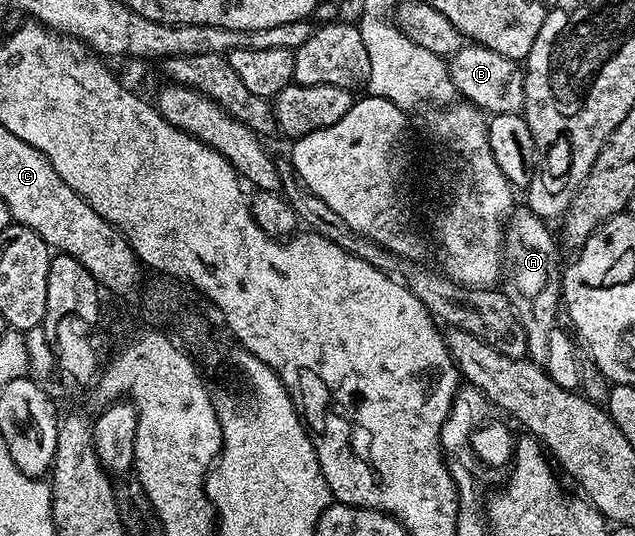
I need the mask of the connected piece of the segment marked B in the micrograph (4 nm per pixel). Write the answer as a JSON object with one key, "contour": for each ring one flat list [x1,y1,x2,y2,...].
{"contour":[[464,44,457,53,450,55,447,71,455,85,456,95,463,94,470,105,493,114,518,114,523,109,525,88,524,67,516,59,506,58,478,44]]}

